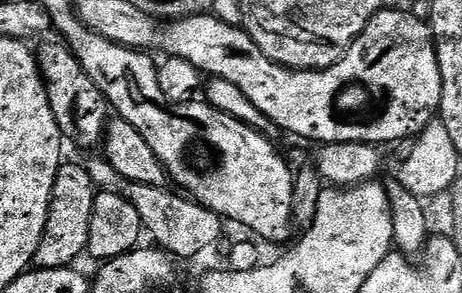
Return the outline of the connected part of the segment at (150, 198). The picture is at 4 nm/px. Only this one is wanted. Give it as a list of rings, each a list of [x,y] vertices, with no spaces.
[[[98,153],[89,155],[92,156],[88,159],[85,158],[84,164],[96,189],[99,192],[114,193],[126,197],[134,205],[134,209],[138,210],[141,226],[147,234],[149,232],[152,235],[153,239],[151,240],[173,258],[194,257],[219,241],[222,235],[222,223],[224,223],[220,215],[183,194],[177,192],[174,194],[164,187],[131,182],[118,173],[105,156]]]

